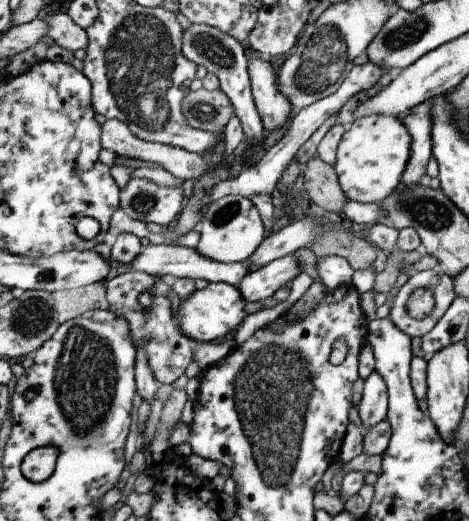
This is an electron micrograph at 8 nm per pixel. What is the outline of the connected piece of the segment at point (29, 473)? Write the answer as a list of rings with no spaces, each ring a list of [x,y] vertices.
[[[40,447],[31,450],[21,464],[21,471],[24,478],[33,483],[43,483],[48,480],[55,469],[57,461],[57,448]]]

